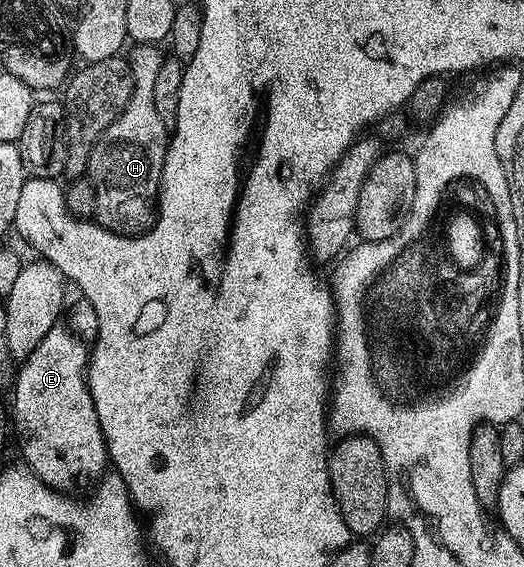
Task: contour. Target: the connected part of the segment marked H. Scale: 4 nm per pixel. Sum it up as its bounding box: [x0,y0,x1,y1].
[87,45,171,235]

